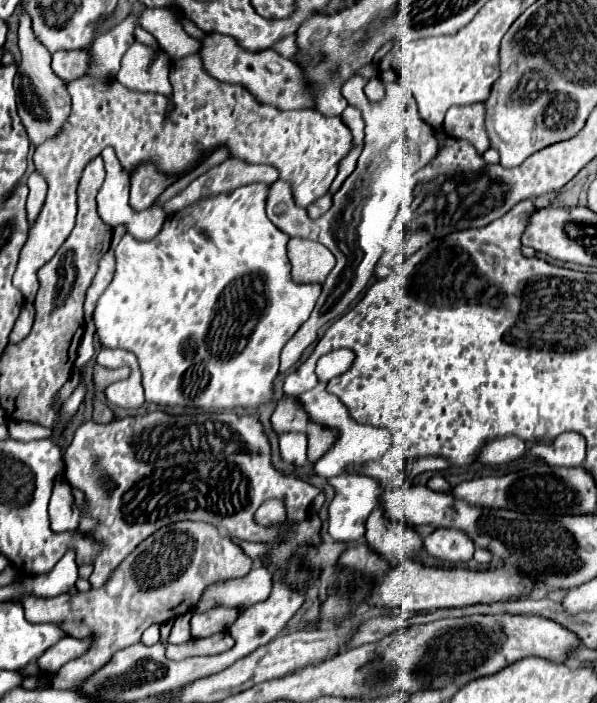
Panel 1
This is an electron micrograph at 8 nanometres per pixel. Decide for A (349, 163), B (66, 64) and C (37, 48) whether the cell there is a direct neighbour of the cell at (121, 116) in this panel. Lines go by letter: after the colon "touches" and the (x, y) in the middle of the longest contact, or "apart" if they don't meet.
A: touches (339, 167)
B: touches (76, 78)
C: touches (65, 119)

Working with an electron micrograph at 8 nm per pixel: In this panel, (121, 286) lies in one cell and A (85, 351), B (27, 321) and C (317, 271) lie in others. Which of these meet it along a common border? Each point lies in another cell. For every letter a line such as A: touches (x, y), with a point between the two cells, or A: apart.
A: touches (94, 326)
B: apart
C: touches (290, 269)

